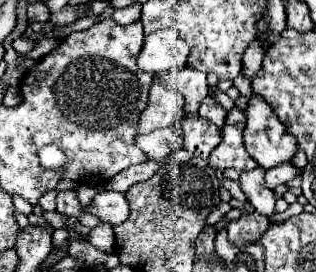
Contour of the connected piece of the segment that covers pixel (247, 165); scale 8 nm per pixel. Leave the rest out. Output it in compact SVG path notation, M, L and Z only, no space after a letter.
M239 109L229 111L225 127L221 129L223 143L221 147L215 147L209 157L209 165L213 169L223 171L227 167L233 167L237 171L251 171L257 167L257 163L253 163L253 159L245 151L243 129L245 129L245 111Z

